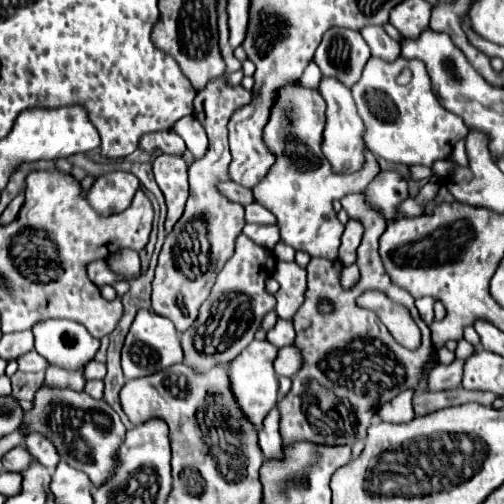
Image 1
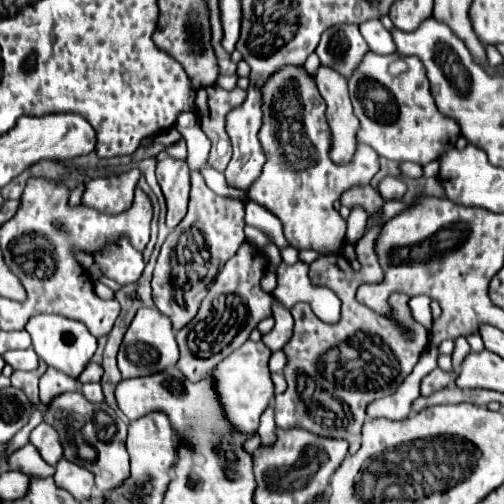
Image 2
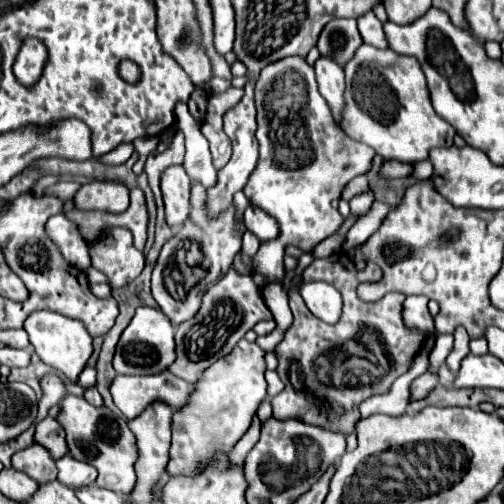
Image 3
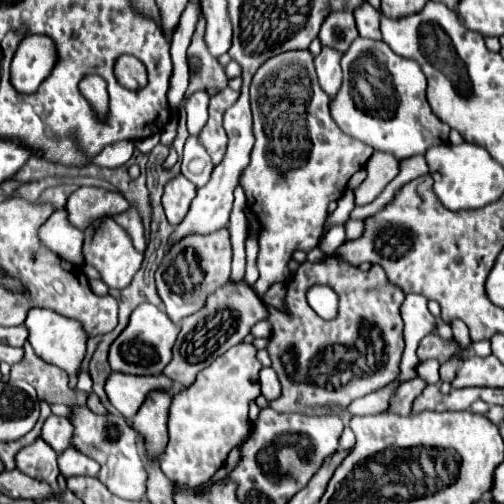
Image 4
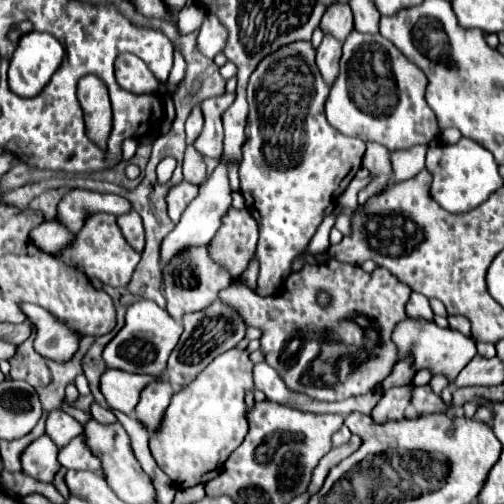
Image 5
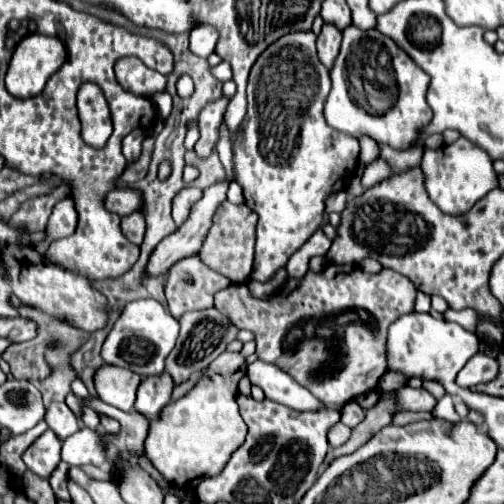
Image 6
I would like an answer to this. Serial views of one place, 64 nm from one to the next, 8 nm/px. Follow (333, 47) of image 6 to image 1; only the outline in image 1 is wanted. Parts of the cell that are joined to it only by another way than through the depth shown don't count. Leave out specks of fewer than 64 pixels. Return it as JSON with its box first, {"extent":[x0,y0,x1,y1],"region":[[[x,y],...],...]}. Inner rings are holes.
{"extent":[320,78,368,174],"region":[[[322,78],[320,94],[328,104],[328,108],[326,108],[326,126],[324,126],[324,132],[322,132],[324,134],[322,136],[322,152],[328,158],[334,172],[342,172],[342,174],[358,172],[366,162],[368,146],[364,142],[366,126],[364,126],[364,122],[362,122],[362,118],[356,110],[352,94],[350,94],[348,88],[344,88],[344,84],[340,84],[338,80],[328,80],[328,78]]]}

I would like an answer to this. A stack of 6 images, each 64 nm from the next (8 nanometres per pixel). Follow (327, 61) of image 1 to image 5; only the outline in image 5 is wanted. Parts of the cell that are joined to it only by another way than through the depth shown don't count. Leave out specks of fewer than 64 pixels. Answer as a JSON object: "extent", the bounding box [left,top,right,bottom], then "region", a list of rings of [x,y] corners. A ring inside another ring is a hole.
{"extent":[320,4,354,42],"region":[[[332,4],[332,8],[328,8],[328,12],[322,16],[320,30],[324,34],[334,36],[338,42],[344,42],[348,38],[348,34],[354,30],[350,6],[348,4]]]}

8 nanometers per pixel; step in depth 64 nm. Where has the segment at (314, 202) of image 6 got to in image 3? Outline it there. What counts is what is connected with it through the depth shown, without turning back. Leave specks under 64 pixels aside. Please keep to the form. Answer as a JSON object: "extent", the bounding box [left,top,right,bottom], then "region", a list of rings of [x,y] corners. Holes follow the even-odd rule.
{"extent":[244,56,376,282],"region":[[[290,56],[264,68],[256,82],[256,108],[260,166],[252,172],[244,194],[250,204],[270,212],[280,222],[280,236],[262,242],[252,262],[256,272],[264,274],[268,282],[280,282],[284,278],[282,258],[288,244],[310,252],[340,230],[344,218],[332,208],[332,200],[340,198],[352,178],[368,174],[376,152],[366,144],[350,140],[336,128],[328,104],[318,92],[314,68],[300,56]]]}

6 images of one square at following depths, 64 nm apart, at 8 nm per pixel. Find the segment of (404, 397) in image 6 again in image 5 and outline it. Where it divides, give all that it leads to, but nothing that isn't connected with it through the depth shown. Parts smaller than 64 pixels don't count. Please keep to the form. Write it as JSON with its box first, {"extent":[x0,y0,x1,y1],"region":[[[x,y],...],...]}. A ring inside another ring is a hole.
{"extent":[412,386,446,414],"region":[[[418,386],[412,392],[412,408],[418,414],[432,414],[432,412],[446,412],[446,404],[438,394],[432,392],[430,386]]]}

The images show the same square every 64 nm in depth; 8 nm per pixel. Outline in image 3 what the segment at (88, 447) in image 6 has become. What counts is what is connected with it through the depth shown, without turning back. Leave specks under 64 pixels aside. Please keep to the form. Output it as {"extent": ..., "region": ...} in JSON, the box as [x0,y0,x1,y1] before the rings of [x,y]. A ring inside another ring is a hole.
{"extent":[56,456,96,490],"region":[[[62,456],[60,460],[56,460],[58,466],[58,482],[62,482],[64,486],[78,490],[78,488],[86,488],[90,484],[94,484],[96,480],[96,470],[92,470],[90,464],[72,460],[72,456]]]}

